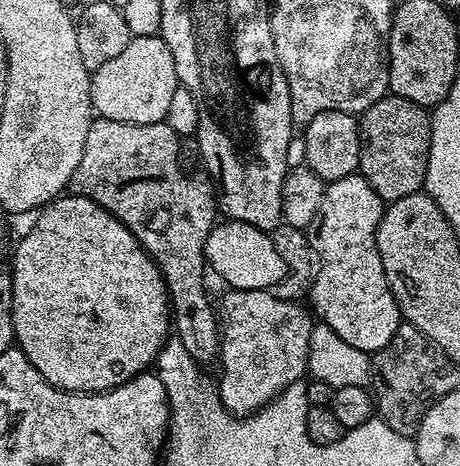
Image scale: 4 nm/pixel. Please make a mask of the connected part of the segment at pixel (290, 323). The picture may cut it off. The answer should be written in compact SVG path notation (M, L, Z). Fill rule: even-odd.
M232 290L230 294L231 316L227 323L235 330L236 337L247 351L222 352L223 376L219 379L218 402L224 412L246 417L260 411L286 387L300 382L308 374L313 319L299 308L298 302L278 299L270 290Z

